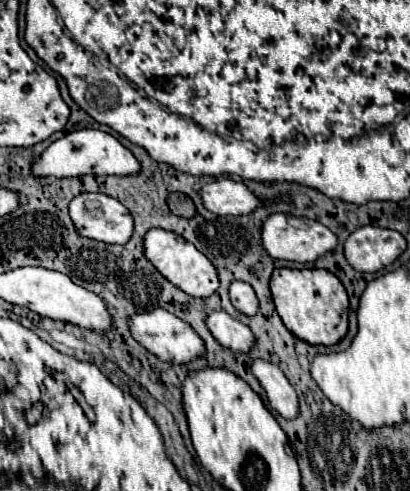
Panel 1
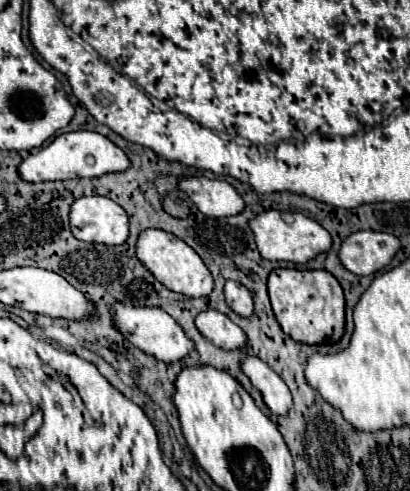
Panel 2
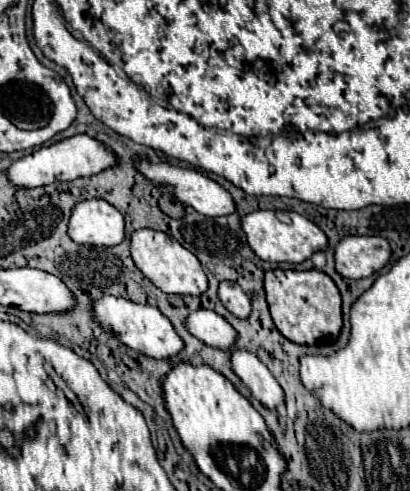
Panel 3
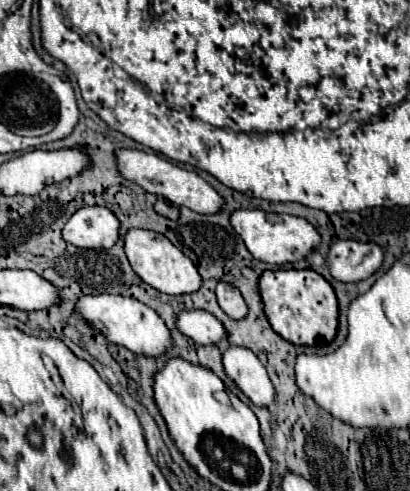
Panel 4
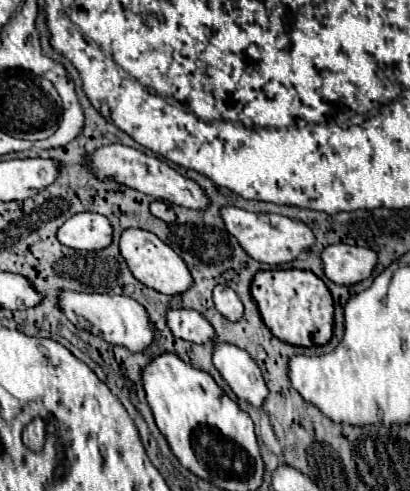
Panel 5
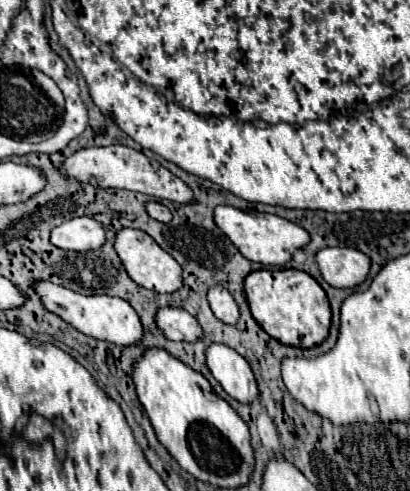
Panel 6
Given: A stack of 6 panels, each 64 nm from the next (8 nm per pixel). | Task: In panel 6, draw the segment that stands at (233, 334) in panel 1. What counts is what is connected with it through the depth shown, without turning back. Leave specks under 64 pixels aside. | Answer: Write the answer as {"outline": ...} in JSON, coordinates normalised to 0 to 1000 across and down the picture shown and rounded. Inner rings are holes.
{"outline":[[[390,627],[390,635],[380,635],[380,664],[410,692],[429,697],[478,697],[493,684],[478,648],[444,627]]]}

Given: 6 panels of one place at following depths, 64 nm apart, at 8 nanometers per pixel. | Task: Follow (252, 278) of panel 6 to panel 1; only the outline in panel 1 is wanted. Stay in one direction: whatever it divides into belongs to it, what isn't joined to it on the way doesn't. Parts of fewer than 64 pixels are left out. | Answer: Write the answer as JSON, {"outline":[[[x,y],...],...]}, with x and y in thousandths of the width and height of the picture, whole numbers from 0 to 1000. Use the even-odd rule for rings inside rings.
{"outline":[[[673,546],[659,570],[663,611],[693,664],[751,701],[810,705],[849,676],[849,599],[834,574],[800,550]]]}

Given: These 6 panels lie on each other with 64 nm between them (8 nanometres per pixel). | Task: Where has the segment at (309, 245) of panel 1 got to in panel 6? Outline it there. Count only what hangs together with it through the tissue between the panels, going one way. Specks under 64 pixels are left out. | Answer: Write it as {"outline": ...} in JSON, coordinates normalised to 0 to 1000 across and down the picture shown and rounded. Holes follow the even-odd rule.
{"outline":[[[527,420],[522,424],[522,448],[527,460],[556,481],[556,489],[566,489],[566,497],[576,497],[580,513],[615,530],[615,534],[634,534],[644,542],[688,542],[698,538],[717,509],[737,505],[741,497],[751,497],[751,473],[741,464],[732,464],[727,456],[693,448],[683,440],[668,436],[615,436],[615,432],[595,432],[566,420]]]}

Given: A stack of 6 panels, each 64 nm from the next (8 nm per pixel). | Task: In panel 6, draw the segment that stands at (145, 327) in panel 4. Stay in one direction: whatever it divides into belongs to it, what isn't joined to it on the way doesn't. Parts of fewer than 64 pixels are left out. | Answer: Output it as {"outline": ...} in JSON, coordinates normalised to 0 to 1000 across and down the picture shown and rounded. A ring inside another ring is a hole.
{"outline":[[[83,570],[78,591],[98,603],[107,627],[137,644],[146,644],[156,656],[180,664],[190,676],[215,680],[224,688],[283,701],[283,705],[322,705],[337,692],[346,692],[346,664],[341,648],[327,635],[327,627],[298,611],[298,607],[268,607],[268,603],[205,603],[190,595],[176,595],[156,582],[137,582],[112,570]]]}

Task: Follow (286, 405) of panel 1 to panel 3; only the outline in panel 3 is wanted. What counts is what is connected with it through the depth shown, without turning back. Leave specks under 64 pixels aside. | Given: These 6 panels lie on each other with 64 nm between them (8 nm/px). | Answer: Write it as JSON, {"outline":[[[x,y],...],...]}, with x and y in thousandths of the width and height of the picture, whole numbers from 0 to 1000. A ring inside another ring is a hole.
{"outline":[[[561,713],[561,749],[590,774],[590,782],[615,798],[615,807],[659,835],[673,835],[693,819],[693,798],[668,774],[659,754],[629,733],[624,721],[605,713]]]}

